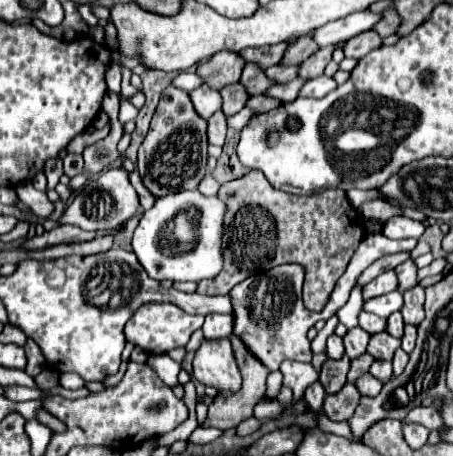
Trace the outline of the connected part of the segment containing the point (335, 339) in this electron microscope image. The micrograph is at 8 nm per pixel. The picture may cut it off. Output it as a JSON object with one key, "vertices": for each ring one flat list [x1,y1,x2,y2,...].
{"vertices":[[330,335,328,343,326,343,326,357,328,359,342,359,344,357,344,347,342,347,342,339,338,335]]}

